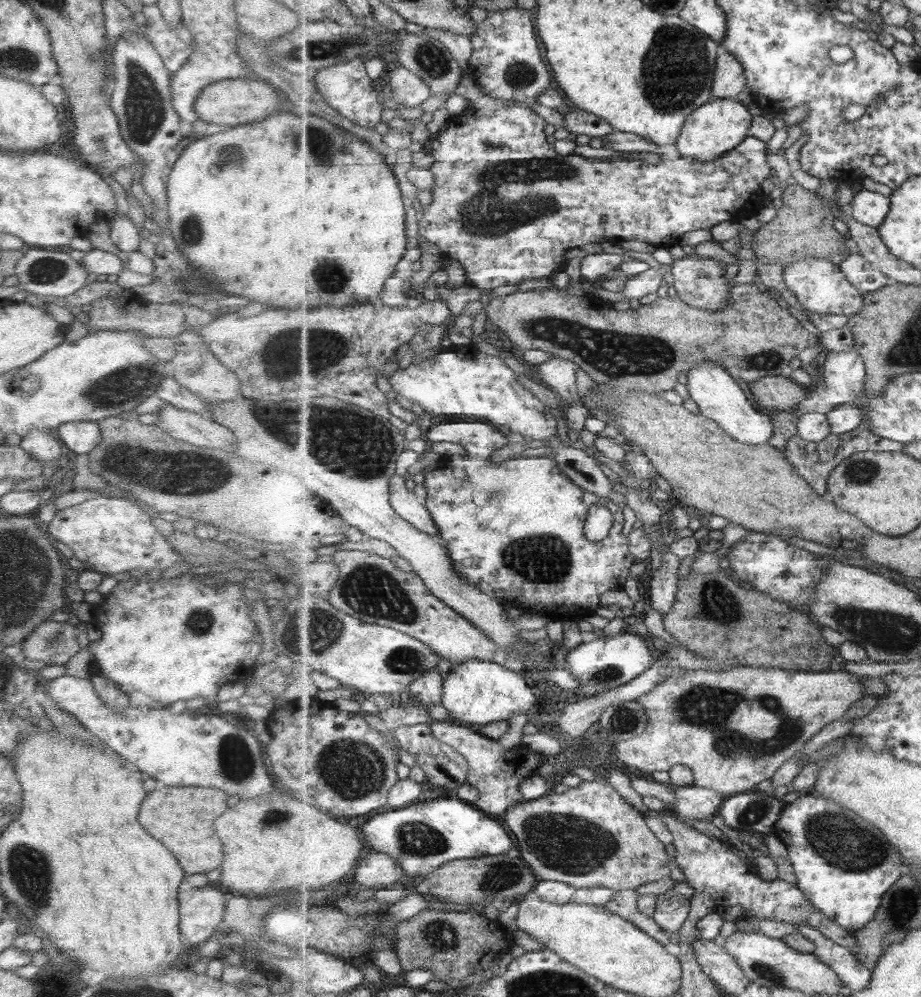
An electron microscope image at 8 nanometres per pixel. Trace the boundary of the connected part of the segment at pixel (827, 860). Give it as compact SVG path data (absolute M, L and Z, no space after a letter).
M810 793L802 794L782 810L772 833L787 847L788 858L797 878L796 885L824 915L851 932L862 929L875 918L883 895L905 874L895 846L885 840L883 832L879 832L876 826L859 818L856 812Z

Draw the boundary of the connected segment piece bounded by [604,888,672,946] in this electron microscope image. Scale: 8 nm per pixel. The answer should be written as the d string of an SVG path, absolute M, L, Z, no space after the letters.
M635 888L619 890L616 891L613 902L609 902L604 907L624 917L625 920L636 924L637 928L644 929L645 932L649 933L649 936L652 936L655 940L667 946L667 944L672 942L670 933L667 933L662 926L657 925L653 918L649 918L644 912L639 910L639 897L640 895L637 895Z

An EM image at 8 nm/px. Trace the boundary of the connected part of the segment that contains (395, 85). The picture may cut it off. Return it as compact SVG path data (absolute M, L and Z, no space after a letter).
M402 65L393 69L385 80L388 80L393 92L392 99L401 106L421 106L429 96L433 96L432 88Z

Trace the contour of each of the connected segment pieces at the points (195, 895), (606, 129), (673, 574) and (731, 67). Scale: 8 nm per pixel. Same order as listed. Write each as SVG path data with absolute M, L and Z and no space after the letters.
M197 888L178 891L179 934L189 944L203 943L222 924L223 890Z
M573 107L564 114L564 128L577 134L586 134L590 137L602 138L614 132L614 128L600 116L587 112L579 107Z
M670 547L670 550L663 553L661 566L651 579L651 608L658 611L661 616L666 615L675 604L680 581L677 578L679 566L681 566L680 556L677 556Z
M726 50L720 51L716 62L716 74L712 84L714 98L732 99L745 92L748 86L744 64L737 60L733 53Z

